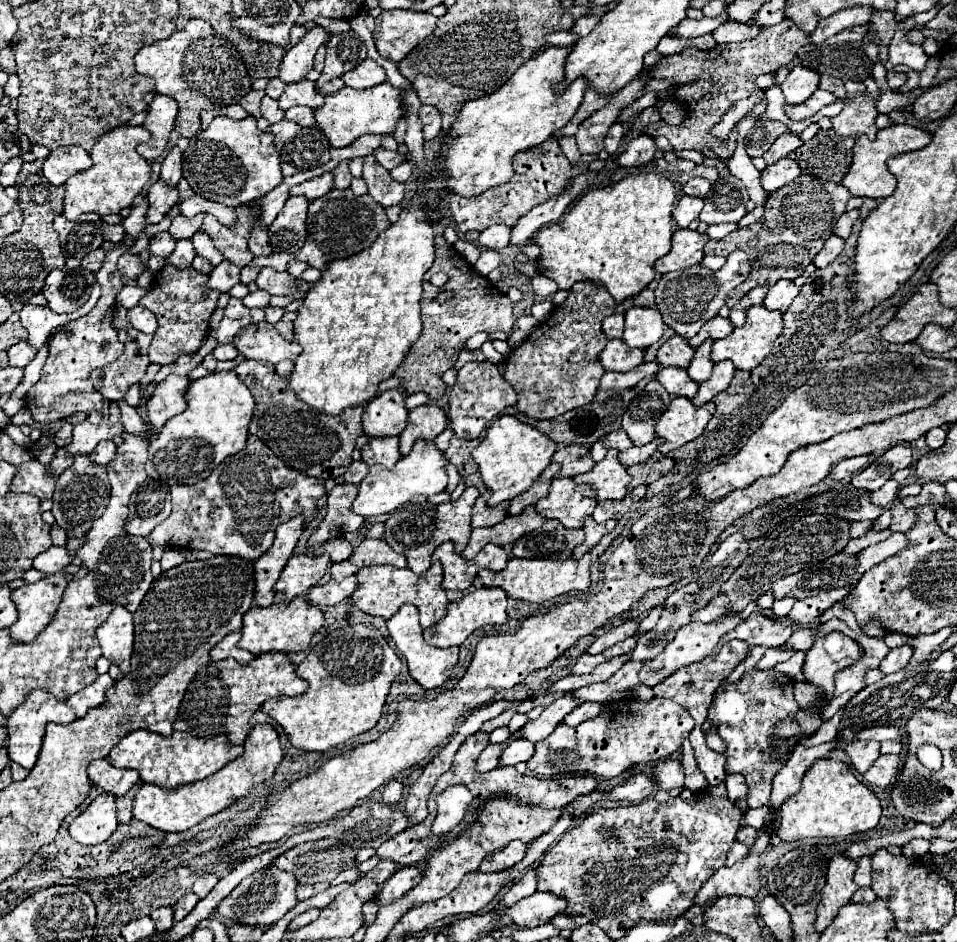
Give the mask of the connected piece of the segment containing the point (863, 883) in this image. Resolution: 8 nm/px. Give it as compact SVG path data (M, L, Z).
M866 855L858 861L858 869L854 873L854 881L856 881L858 887L868 887L870 885L870 881L872 881L870 879L870 863L872 863L870 855Z

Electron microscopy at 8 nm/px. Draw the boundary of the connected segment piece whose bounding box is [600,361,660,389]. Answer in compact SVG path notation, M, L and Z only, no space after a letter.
M642 363L636 369L628 371L628 373L610 373L606 371L600 383L600 389L630 389L634 387L638 381L642 381L648 375L656 375L660 369L660 365L654 363Z

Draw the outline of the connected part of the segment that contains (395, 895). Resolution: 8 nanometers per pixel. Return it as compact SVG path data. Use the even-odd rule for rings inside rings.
M402 867L388 879L388 883L384 883L382 891L374 897L374 901L378 905L388 905L400 899L400 895L408 893L412 887L416 887L420 879L422 879L422 873L418 867Z

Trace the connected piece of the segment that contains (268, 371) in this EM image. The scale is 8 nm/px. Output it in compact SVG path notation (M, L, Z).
M242 361L234 369L240 379L248 385L256 399L254 417L250 423L250 433L262 439L278 459L300 473L320 477L320 479L336 479L346 473L346 467L352 463L352 451L356 447L356 439L362 435L362 407L348 407L340 415L324 415L312 411L304 401L296 399L296 393L288 387L288 377L280 377L272 363L264 361Z

